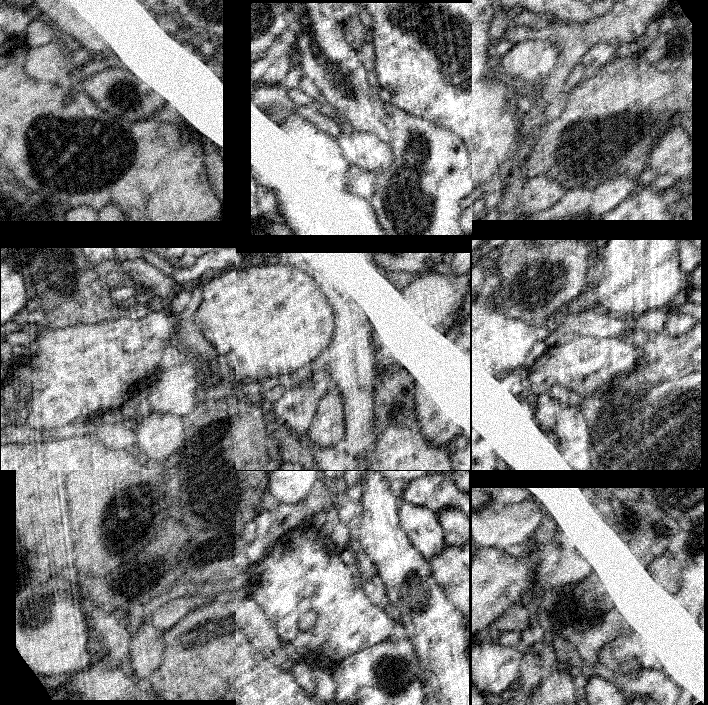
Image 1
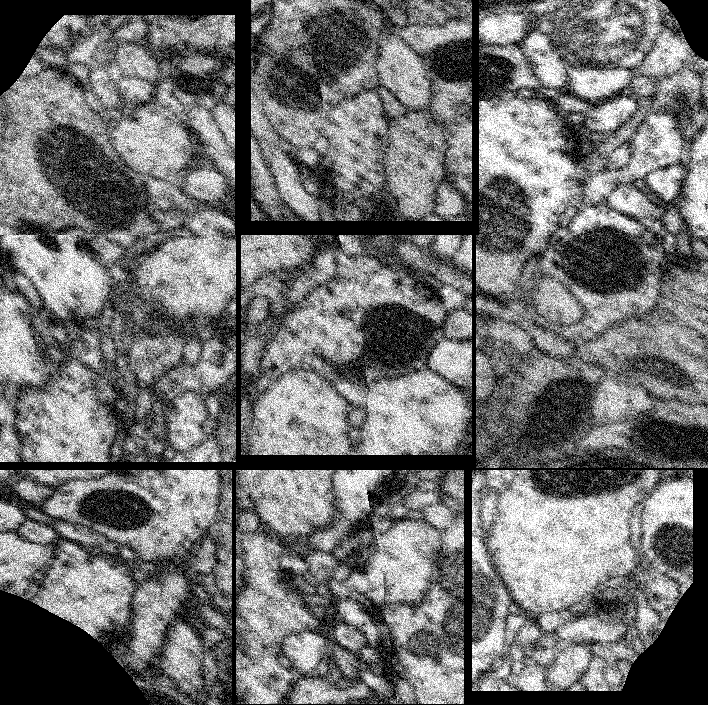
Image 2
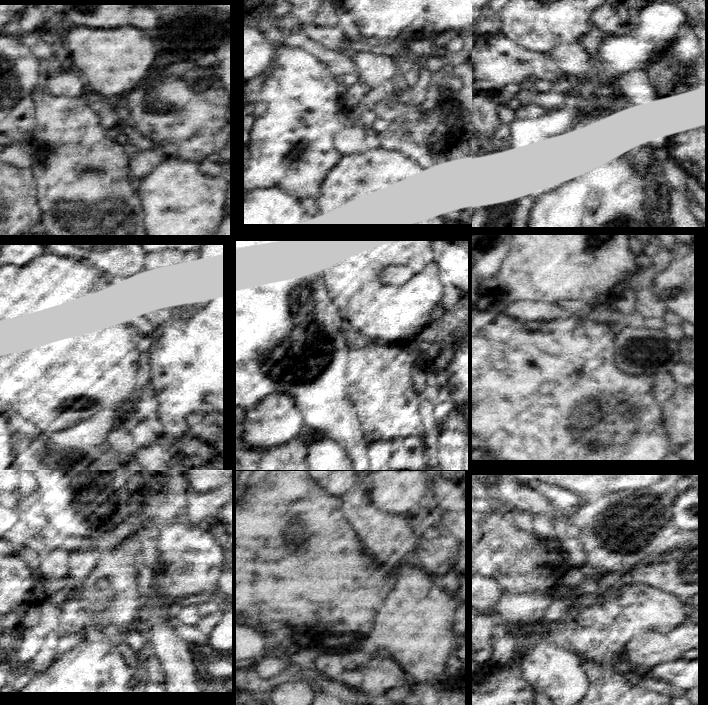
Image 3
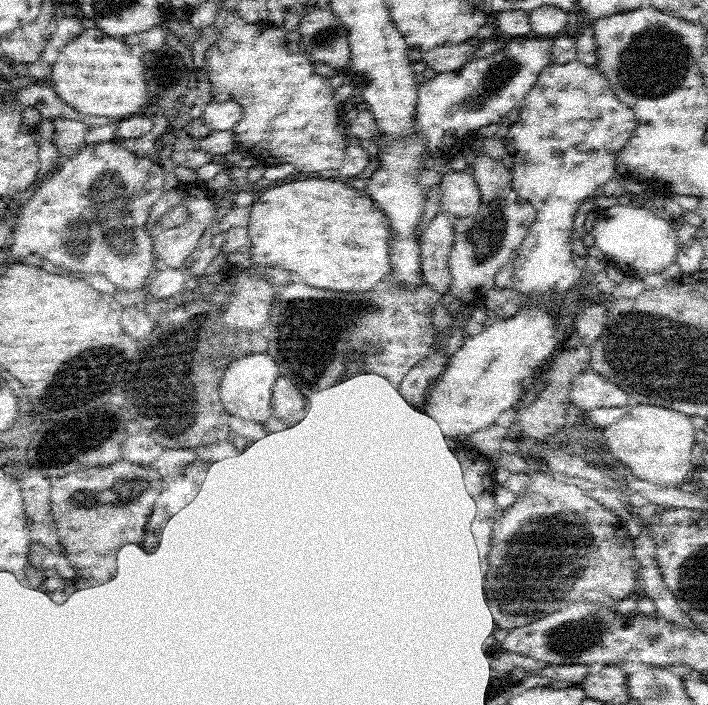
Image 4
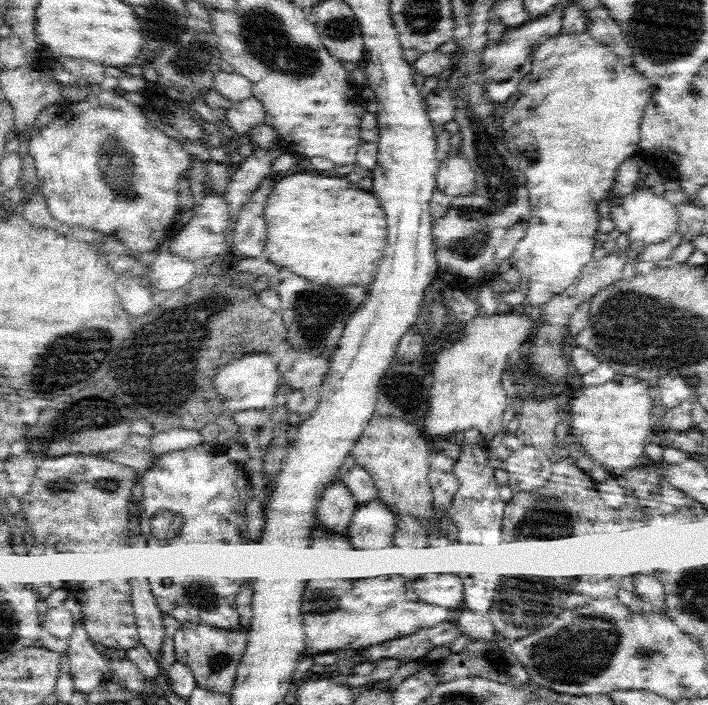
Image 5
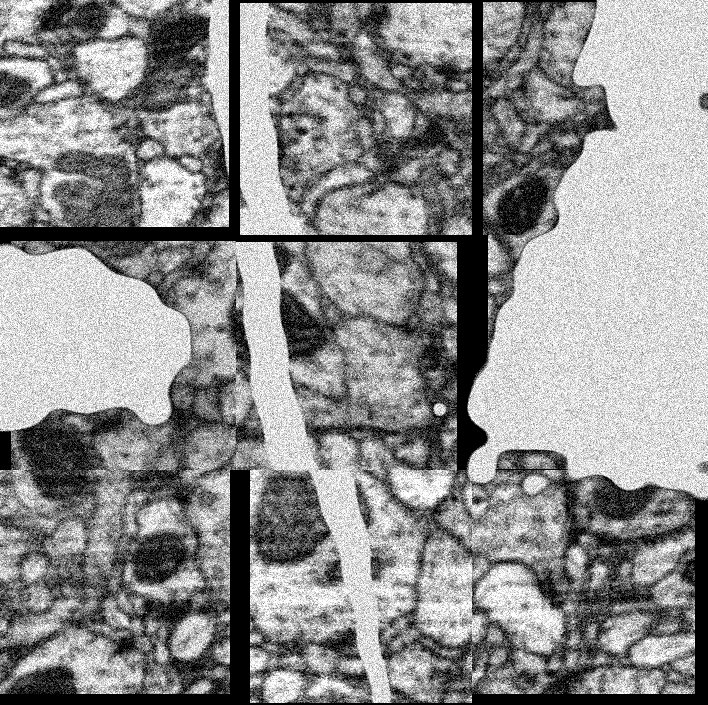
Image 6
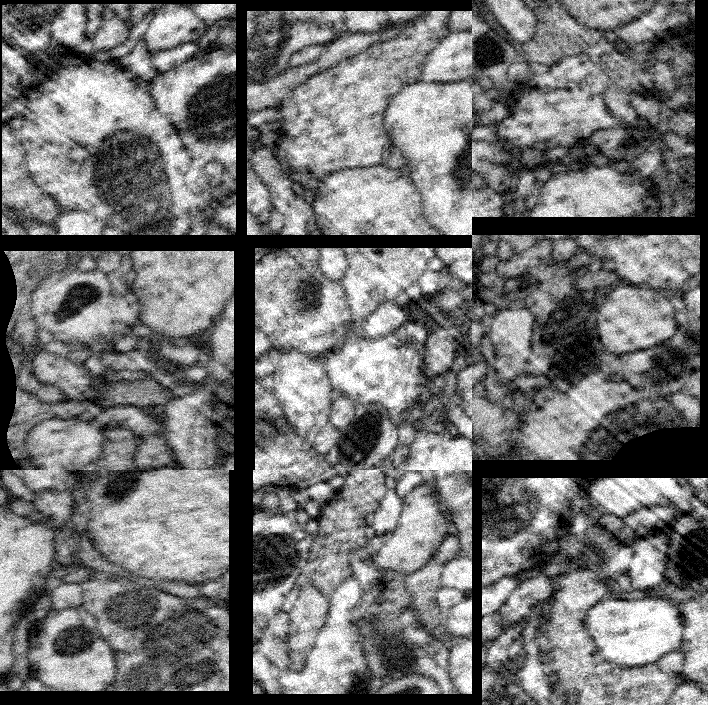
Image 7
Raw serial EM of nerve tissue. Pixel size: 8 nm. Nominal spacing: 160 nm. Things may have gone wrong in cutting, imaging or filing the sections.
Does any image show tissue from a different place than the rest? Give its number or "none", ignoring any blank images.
none

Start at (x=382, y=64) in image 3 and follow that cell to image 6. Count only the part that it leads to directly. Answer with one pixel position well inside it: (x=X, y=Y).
(x=399, y=112)

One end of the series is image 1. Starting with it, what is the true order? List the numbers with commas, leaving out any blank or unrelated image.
1, 5, 4, 2, 7, 6, 3

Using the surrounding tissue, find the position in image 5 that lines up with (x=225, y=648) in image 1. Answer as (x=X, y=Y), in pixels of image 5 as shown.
(x=84, y=503)

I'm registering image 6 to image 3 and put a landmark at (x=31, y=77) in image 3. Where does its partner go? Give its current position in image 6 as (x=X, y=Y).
(x=41, y=90)

